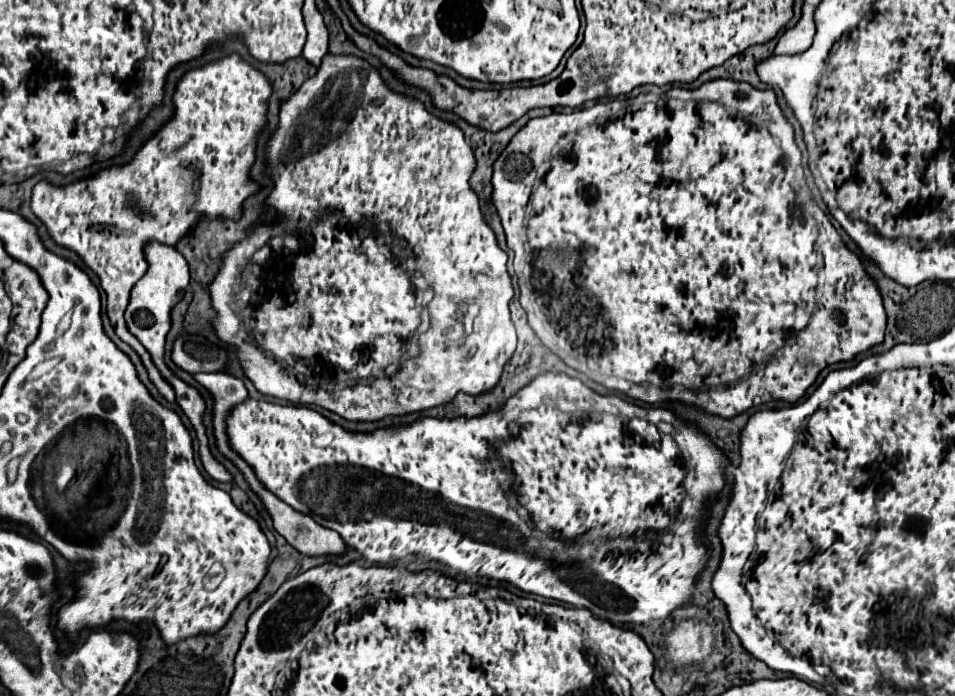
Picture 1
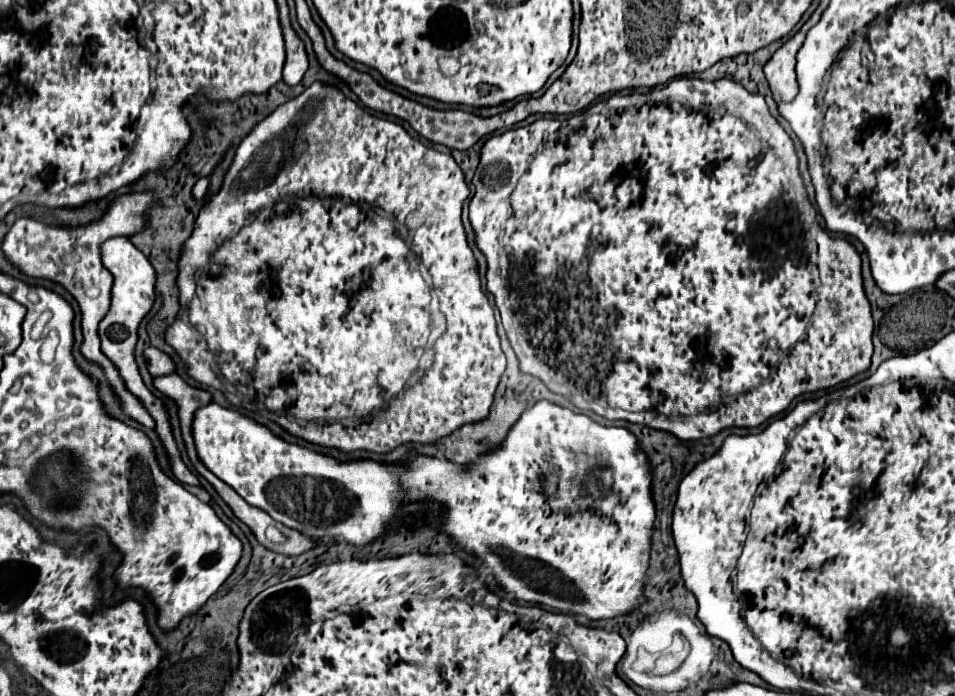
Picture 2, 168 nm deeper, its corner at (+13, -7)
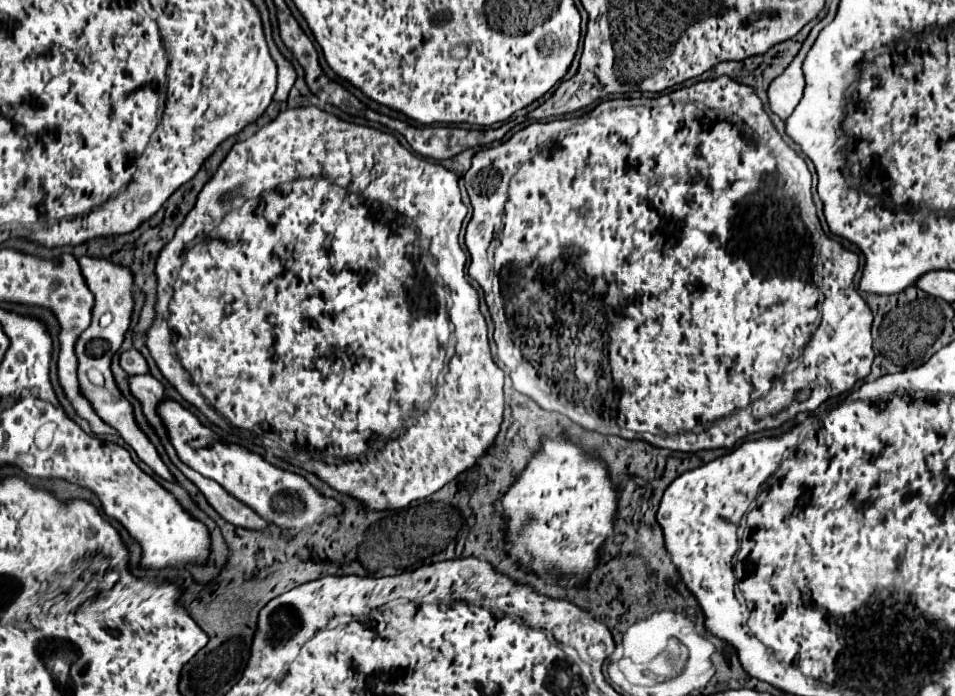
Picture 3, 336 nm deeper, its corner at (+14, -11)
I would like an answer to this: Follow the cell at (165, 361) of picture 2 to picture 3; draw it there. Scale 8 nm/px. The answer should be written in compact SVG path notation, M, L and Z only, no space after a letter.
M128 349L120 355L120 367L128 373L128 375L144 375L148 373L148 365L146 359L142 357L140 351L136 349Z

